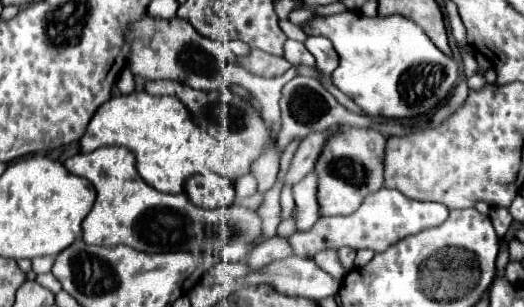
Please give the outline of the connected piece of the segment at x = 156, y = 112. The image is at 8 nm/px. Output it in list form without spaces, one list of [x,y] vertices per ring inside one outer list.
[[[147,91],[111,97],[95,111],[85,135],[79,141],[81,153],[95,151],[105,145],[121,145],[135,153],[137,171],[145,183],[163,193],[181,193],[183,183],[199,173],[205,165],[205,153],[213,147],[215,139],[199,129],[185,105],[175,97],[157,97]]]

